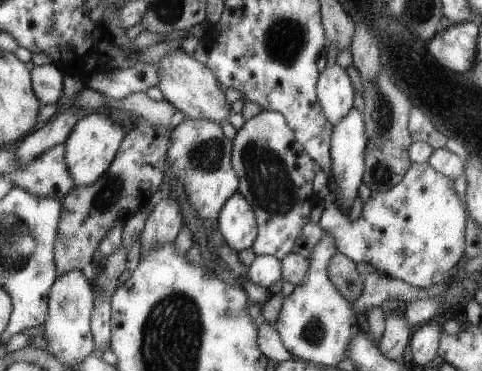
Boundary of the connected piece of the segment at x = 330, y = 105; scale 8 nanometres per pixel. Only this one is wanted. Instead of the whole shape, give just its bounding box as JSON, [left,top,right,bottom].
[318,64,357,126]

